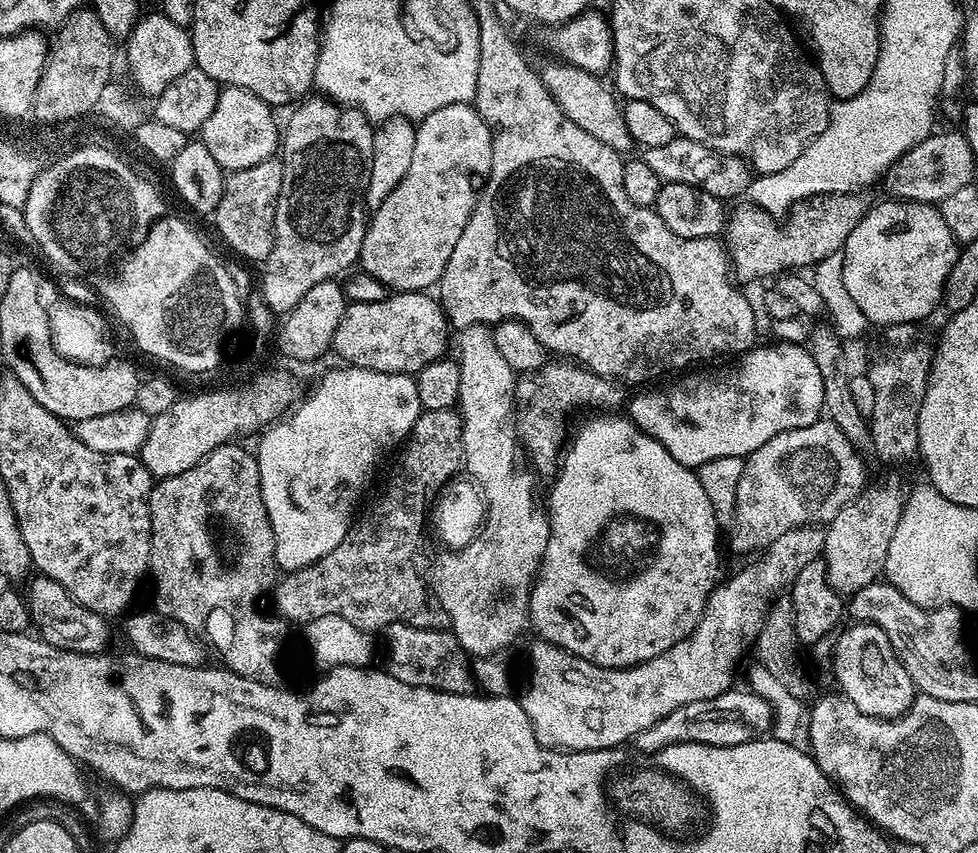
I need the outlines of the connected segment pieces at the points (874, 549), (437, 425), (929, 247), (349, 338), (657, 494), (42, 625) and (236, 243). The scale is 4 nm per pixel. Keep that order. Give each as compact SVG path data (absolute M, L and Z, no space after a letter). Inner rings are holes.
M888 476L881 484L865 487L834 519L829 520L824 533L823 561L828 581L841 594L851 594L881 579L886 554L890 550L890 538L898 530L898 518L906 499L905 489L900 489L900 480Z
M447 408L446 410L430 410L429 412L421 411L420 416L414 422L414 426L410 430L408 439L404 441L402 447L399 449L400 461L396 464L396 472L392 472L384 480L384 485L380 488L380 493L372 500L372 508L368 508L360 516L360 521L353 523L349 527L346 538L340 540L340 545L334 550L330 550L330 554L326 554L318 562L314 562L310 566L306 566L302 570L297 572L287 573L275 585L274 593L276 592L276 608L275 611L279 613L285 621L291 622L293 625L300 624L299 626L306 626L311 620L317 620L323 616L337 616L338 618L346 618L346 622L350 622L350 626L360 628L364 632L372 634L377 630L383 630L387 624L393 624L394 622L402 622L403 624L409 624L410 626L418 626L419 628L435 628L437 623L437 611L433 611L429 604L429 589L430 580L426 573L430 568L430 556L424 553L426 551L426 529L430 523L430 515L427 512L420 510L423 508L425 502L431 499L431 487L446 484L446 477L450 474L454 474L460 468L460 462L463 457L464 451L462 450L462 430L460 429L460 413L459 411Z
M884 198L881 204L873 203L858 222L858 226L850 230L850 238L846 238L842 251L842 279L847 293L854 298L855 305L862 310L869 325L887 326L920 324L936 307L941 307L944 283L956 261L958 245L937 205Z
M396 292L388 294L383 300L366 302L365 304L349 303L342 314L342 322L338 322L338 330L334 330L333 353L341 356L345 365L379 372L421 372L430 362L441 359L448 348L448 332L450 325L444 308L435 295L423 292Z
M596 414L580 428L576 441L563 453L562 463L555 477L556 485L546 500L548 517L548 545L540 560L540 571L537 572L532 586L532 597L528 600L528 618L531 631L536 631L541 641L560 647L578 658L585 659L598 667L630 668L641 664L682 642L698 626L708 601L717 583L716 575L720 572L720 528L721 521L716 518L716 511L706 498L706 490L702 490L699 475L687 468L666 446L662 446L654 438L650 438L627 415Z
M33 575L27 581L26 599L31 616L31 627L37 632L39 639L45 640L50 646L58 650L70 650L78 654L91 656L103 653L108 644L109 621L99 616L94 610L82 606L67 592L54 578L49 576Z
M273 158L258 162L246 170L231 173L225 179L224 193L214 213L216 228L220 236L240 256L248 260L263 262L272 249L274 218L278 194L282 190L283 159Z

